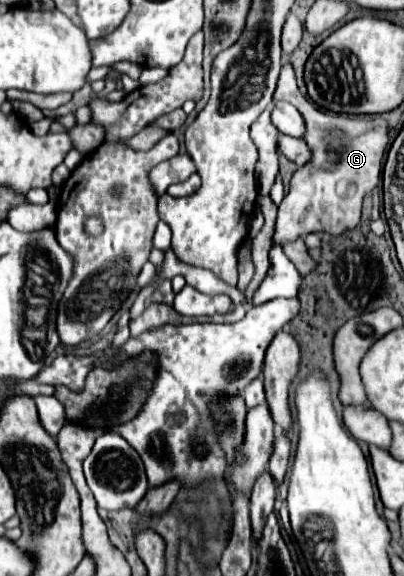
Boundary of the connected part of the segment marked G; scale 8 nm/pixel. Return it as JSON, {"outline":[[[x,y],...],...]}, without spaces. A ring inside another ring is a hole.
{"outline":[[[284,63],[278,79],[278,87],[272,103],[288,101],[292,103],[306,121],[306,143],[314,151],[312,163],[300,167],[290,181],[290,191],[278,206],[278,221],[274,243],[294,241],[306,233],[332,233],[340,235],[360,223],[362,199],[370,193],[382,173],[382,155],[388,145],[388,125],[384,119],[354,119],[348,115],[334,115],[320,111],[310,99],[306,99],[296,85],[292,65]]]}

